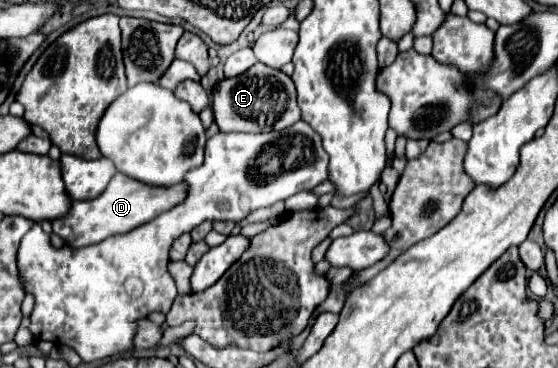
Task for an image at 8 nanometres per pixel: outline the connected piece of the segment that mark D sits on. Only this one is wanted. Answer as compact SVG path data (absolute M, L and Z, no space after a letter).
M115 174L101 196L93 200L73 202L65 216L55 218L53 232L59 234L63 242L73 248L99 244L113 234L123 234L145 222L151 222L161 212L167 212L167 208L179 204L179 200L183 200L183 182L171 188L151 188L147 184L139 184L137 180L131 180L129 176Z

